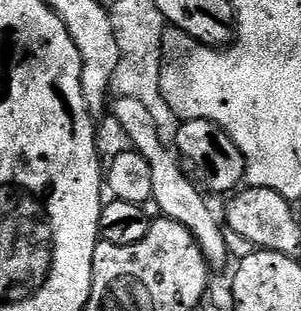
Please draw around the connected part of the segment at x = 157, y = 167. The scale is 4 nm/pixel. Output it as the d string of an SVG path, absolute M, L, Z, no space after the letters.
M118 96L111 105L111 115L113 115L124 133L133 143L132 148L149 163L149 169L153 174L153 197L154 204L157 203L158 212L162 216L173 218L181 223L197 239L198 245L202 249L202 254L208 266L215 271L230 262L231 256L226 245L225 231L209 207L204 192L198 184L188 175L185 175L182 162L178 154L161 142L155 123L150 112L137 99Z

